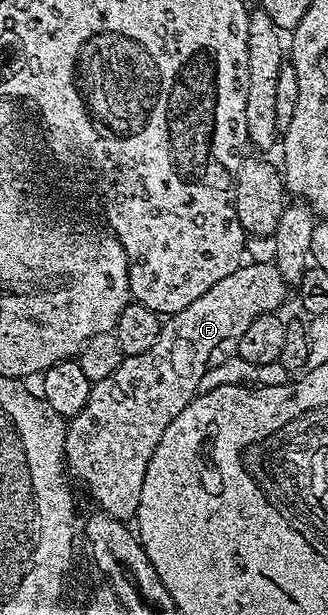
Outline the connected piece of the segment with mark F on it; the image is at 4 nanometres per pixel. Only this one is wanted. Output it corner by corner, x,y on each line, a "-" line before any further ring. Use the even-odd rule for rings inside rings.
273,261
250,262
240,265
236,272
224,276
224,280
212,284
204,296
199,296
180,312
169,315
160,328
160,336
156,336
156,344
148,352
140,352
140,356
123,357
120,368
112,372
112,376
104,376
104,380
93,383
90,387
88,404
76,417
69,419
66,428
65,465
74,473
74,478
90,493
97,509
113,518
130,520
138,513
140,504
140,488
144,488
144,472
148,468
148,460
152,452
156,452
156,444
160,444
160,436
164,436
164,428
188,408
188,404
198,394
197,385
204,372
223,364
230,357
237,355
240,336
256,320
256,316
273,314
278,305
286,298
288,287

